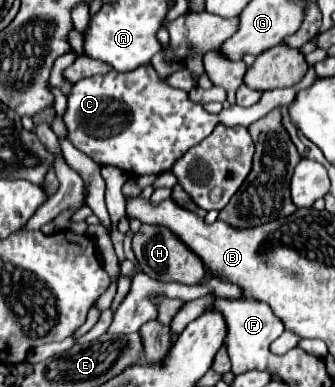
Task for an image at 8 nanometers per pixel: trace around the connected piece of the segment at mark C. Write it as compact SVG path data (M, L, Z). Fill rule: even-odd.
M151 63L141 65L129 73L109 71L107 75L87 77L73 85L67 97L67 109L63 121L67 125L69 141L89 155L97 165L115 165L131 175L149 175L169 171L173 163L183 157L191 147L203 141L217 125L249 127L273 107L291 105L299 91L307 89L315 81L315 69L309 67L305 77L289 87L277 91L265 91L253 107L231 105L219 115L207 113L199 103L193 103L183 89L175 89L157 75Z

